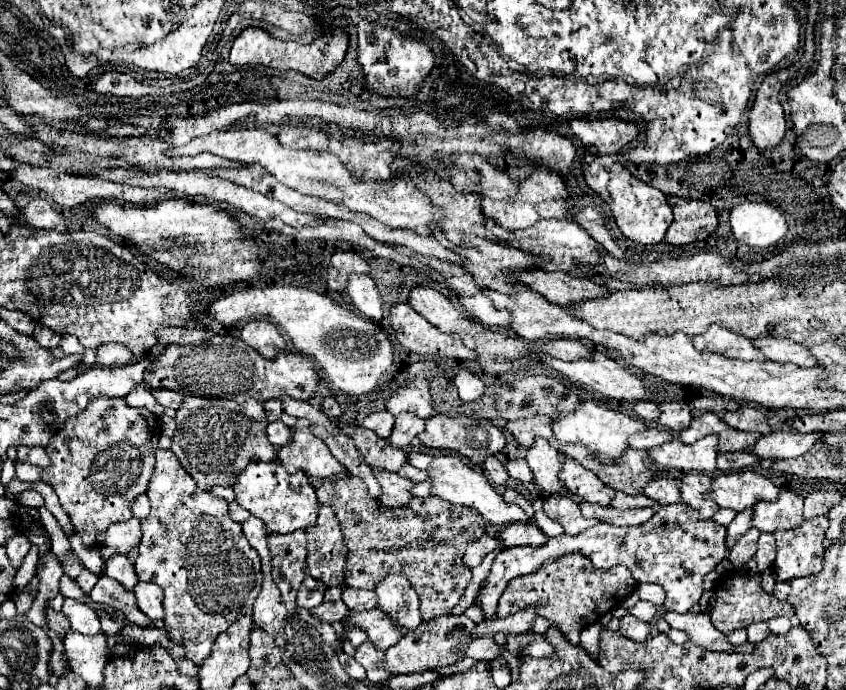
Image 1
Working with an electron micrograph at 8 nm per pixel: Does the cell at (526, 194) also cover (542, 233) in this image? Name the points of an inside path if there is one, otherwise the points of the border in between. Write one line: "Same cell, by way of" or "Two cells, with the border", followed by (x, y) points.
Two cells, with the border (486, 217), (500, 223), (505, 230), (512, 231), (530, 228), (536, 225), (538, 221), (544, 219), (558, 218), (571, 220)

